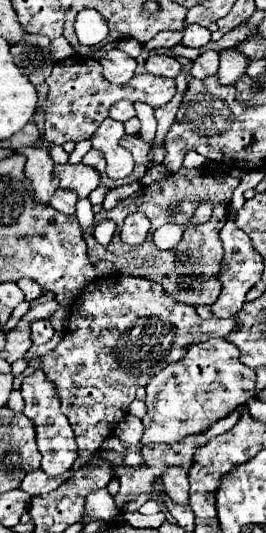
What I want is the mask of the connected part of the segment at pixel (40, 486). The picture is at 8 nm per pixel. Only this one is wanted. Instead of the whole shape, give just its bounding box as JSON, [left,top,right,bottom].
[20,469,72,497]

